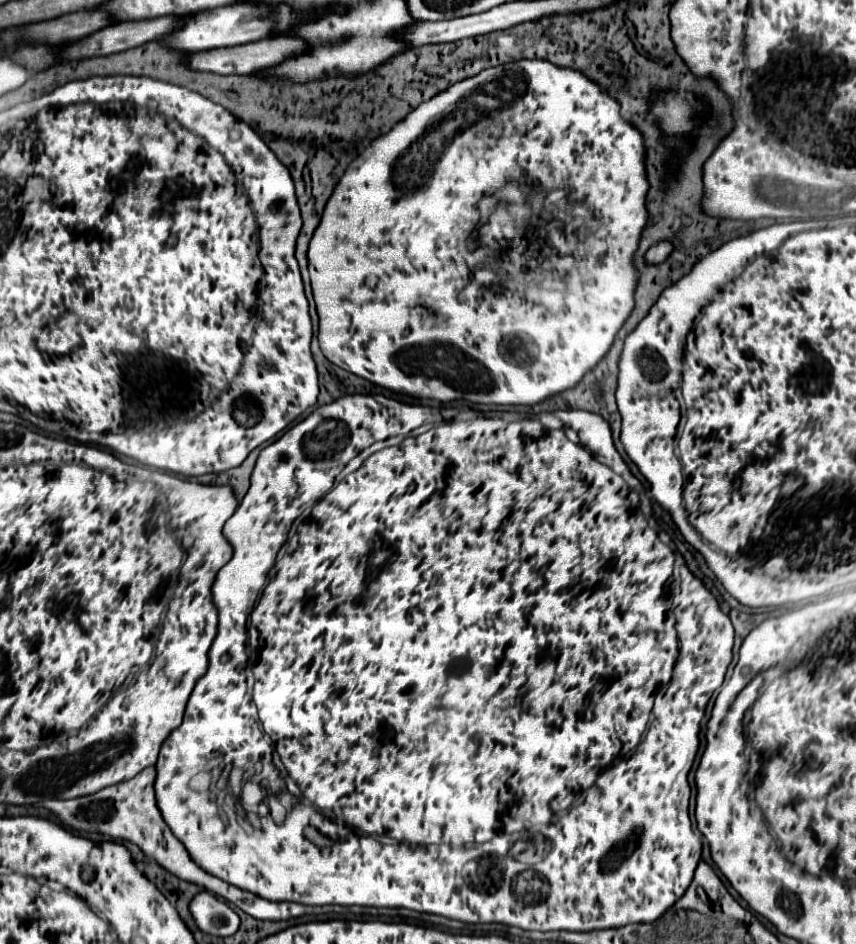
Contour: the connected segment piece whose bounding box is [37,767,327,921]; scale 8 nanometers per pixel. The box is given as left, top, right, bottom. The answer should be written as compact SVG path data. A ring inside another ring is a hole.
M147 767L143 769L139 775L135 775L129 781L123 781L119 785L111 785L105 787L93 795L83 795L83 797L75 797L75 799L45 799L43 803L37 803L39 807L49 809L63 827L71 827L75 831L83 831L83 833L101 833L101 835L109 835L113 839L123 839L129 841L133 845L137 845L147 857L155 859L161 867L165 867L169 873L177 875L183 881L195 883L219 897L223 897L225 901L237 905L241 911L245 911L247 915L255 917L255 919L263 919L263 921L287 921L291 917L301 917L307 913L327 913L327 907L307 907L301 903L275 903L275 901L267 901L251 891L245 891L241 887L235 887L219 877L209 875L205 869L201 869L187 853L187 849L183 847L183 843L171 833L171 829L165 825L161 811L157 807L155 801L155 791L153 791L153 781L155 781L155 767Z

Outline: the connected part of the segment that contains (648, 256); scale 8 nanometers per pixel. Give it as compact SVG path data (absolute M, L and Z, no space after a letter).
M657 243L657 245L653 245L653 247L645 253L645 263L657 265L657 263L665 261L669 253L671 253L671 243Z

